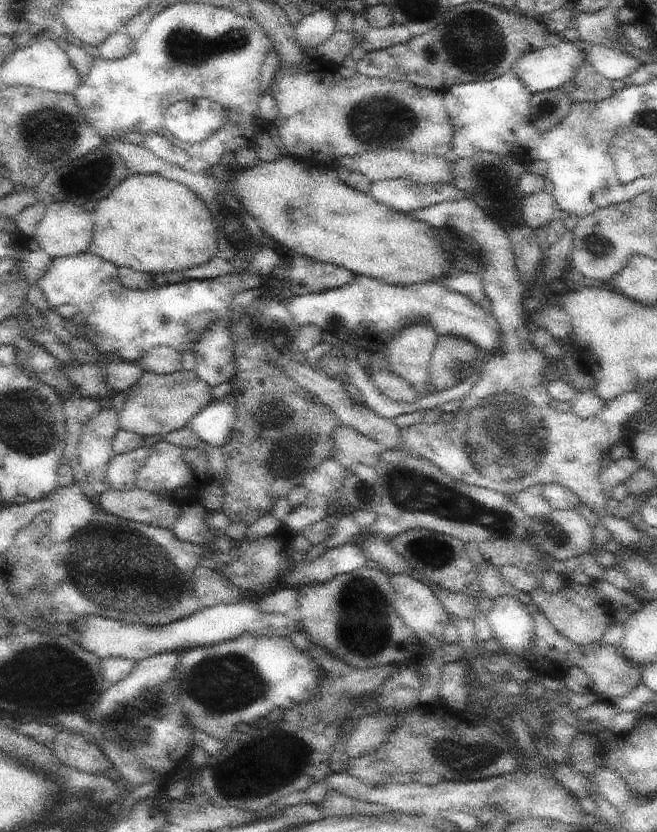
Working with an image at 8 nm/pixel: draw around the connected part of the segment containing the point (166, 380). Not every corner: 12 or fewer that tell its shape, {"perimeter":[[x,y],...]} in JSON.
{"perimeter":[[145,371],[118,410],[146,437],[188,423],[212,402],[195,371]]}

